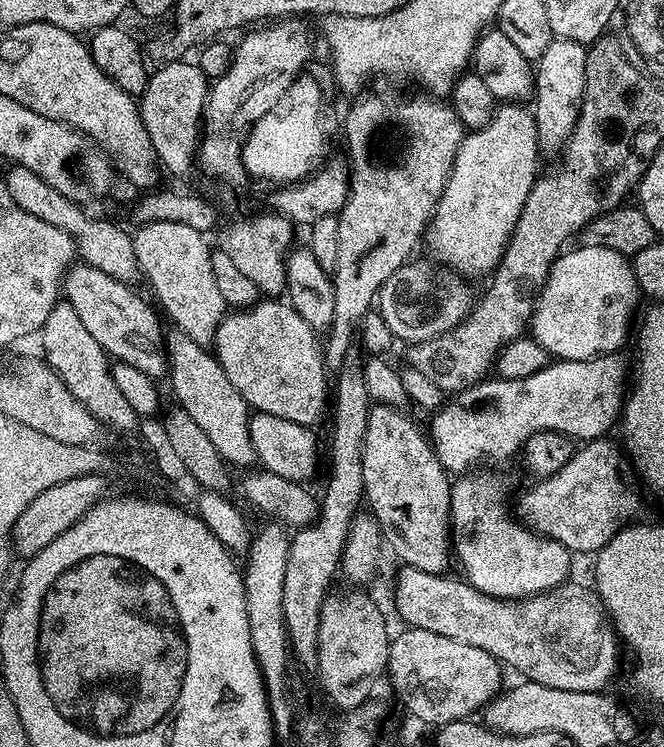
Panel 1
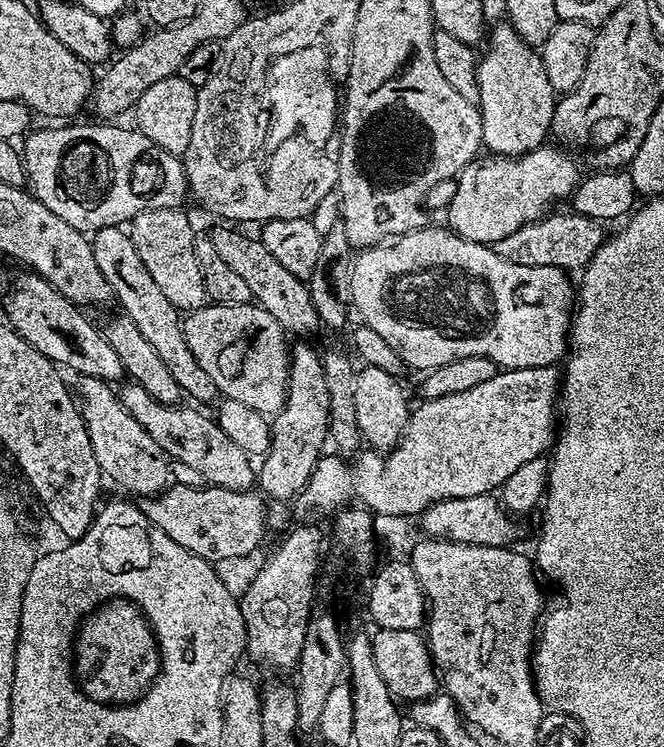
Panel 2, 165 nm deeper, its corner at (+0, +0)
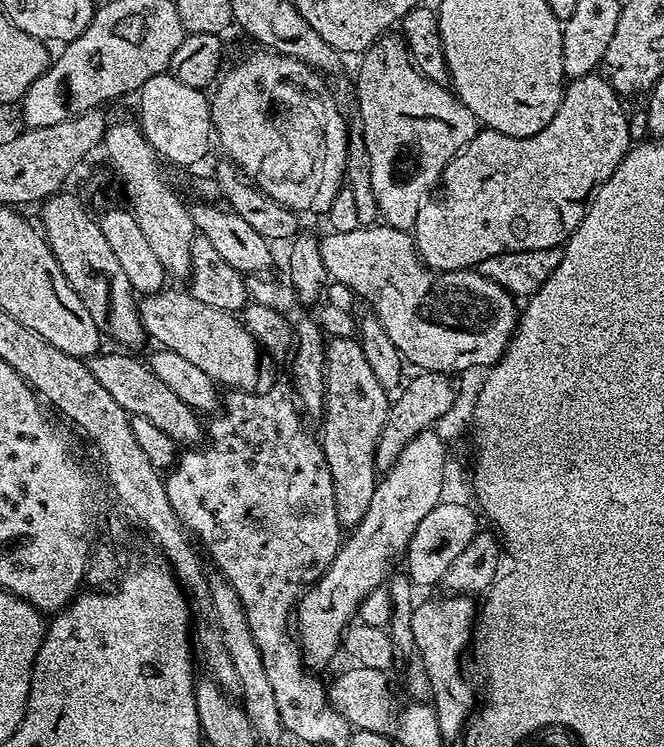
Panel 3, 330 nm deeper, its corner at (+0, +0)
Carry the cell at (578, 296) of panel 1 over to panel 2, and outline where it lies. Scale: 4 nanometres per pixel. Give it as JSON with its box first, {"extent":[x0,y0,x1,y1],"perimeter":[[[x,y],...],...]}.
{"extent":[352,226,574,370],"perimeter":[[[425,226],[407,232],[399,237],[391,246],[373,246],[365,248],[355,257],[352,265],[352,304],[362,312],[365,325],[382,334],[390,346],[394,346],[397,354],[403,358],[409,369],[424,368],[431,370],[438,366],[446,366],[446,362],[458,362],[458,358],[490,358],[490,362],[496,364],[497,369],[510,368],[551,368],[559,365],[565,359],[570,347],[570,329],[574,315],[574,284],[568,281],[569,273],[563,268],[552,266],[518,266],[514,262],[506,262],[496,252],[495,247],[478,242],[470,242],[453,232],[447,226],[431,228]]]}

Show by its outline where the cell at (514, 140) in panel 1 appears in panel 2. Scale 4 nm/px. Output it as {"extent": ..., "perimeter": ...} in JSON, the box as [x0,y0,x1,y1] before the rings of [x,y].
{"extent":[478,22,558,156],"perimeter":[[[501,22],[493,32],[491,29],[487,44],[488,53],[485,56],[483,53],[478,60],[483,147],[498,156],[522,156],[549,139],[558,93],[550,86],[539,51],[527,44],[511,24]]]}

